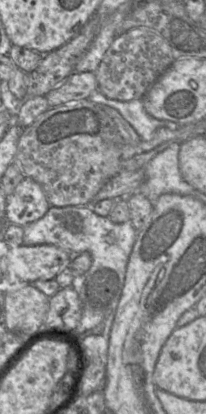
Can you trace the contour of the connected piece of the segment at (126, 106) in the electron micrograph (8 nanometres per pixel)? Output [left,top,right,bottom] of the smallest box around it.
[88,90,179,141]

